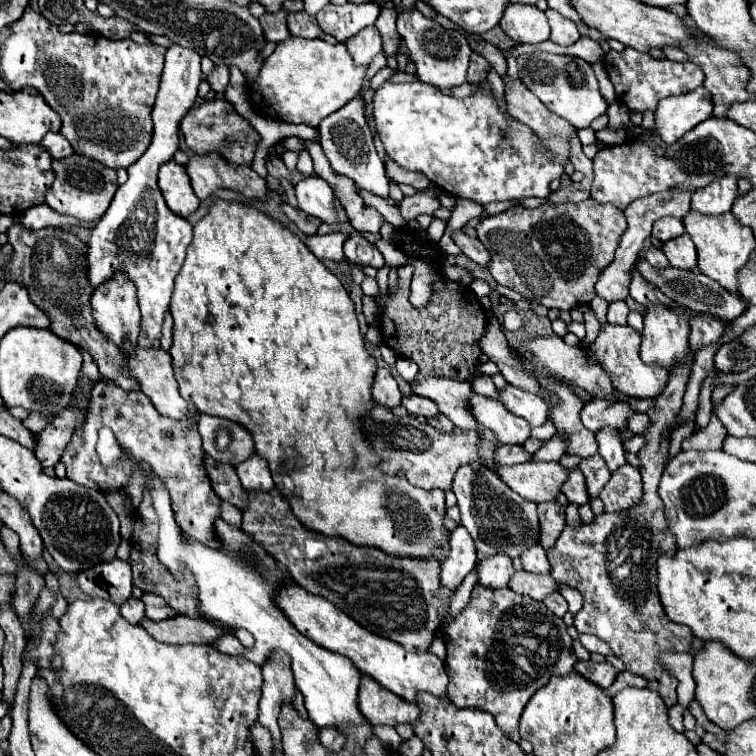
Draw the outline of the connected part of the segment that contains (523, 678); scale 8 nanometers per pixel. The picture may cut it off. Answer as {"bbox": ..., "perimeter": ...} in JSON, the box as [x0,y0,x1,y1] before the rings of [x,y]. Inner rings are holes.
{"bbox":[441,583,579,743],"perimeter":[[[479,583],[471,591],[471,599],[463,611],[459,611],[449,625],[441,629],[441,637],[447,645],[447,659],[445,669],[449,675],[447,697],[453,701],[455,707],[461,709],[481,709],[495,717],[495,723],[501,731],[519,743],[519,717],[527,701],[533,693],[543,687],[553,675],[567,675],[573,671],[575,663],[579,661],[573,651],[573,639],[567,633],[567,625],[563,619],[553,615],[545,603],[533,601],[527,595],[519,595],[505,589],[487,589]]]}

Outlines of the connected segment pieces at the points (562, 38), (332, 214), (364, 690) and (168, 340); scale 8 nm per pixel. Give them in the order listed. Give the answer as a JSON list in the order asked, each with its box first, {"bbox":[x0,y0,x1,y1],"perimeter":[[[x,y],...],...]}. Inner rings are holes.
[{"bbox":[545,9,581,45],"perimeter":[[[547,9],[545,15],[547,15],[549,25],[551,25],[551,41],[555,41],[559,45],[573,45],[575,41],[579,41],[581,35],[579,35],[573,21],[565,19],[563,15],[559,15],[553,9]]]},{"bbox":[295,177,339,223],"perimeter":[[[321,177],[303,179],[295,185],[295,193],[299,207],[305,213],[321,219],[323,223],[339,223],[335,195],[333,189],[327,185],[327,181],[323,181]]]},{"bbox":[359,675,419,727],"perimeter":[[[363,675],[359,685],[359,709],[371,725],[395,727],[419,719],[419,707],[415,703],[405,703],[405,699],[393,695],[369,675]]]},{"bbox":[161,315,173,351],"perimeter":[[[167,315],[165,329],[163,329],[163,335],[161,335],[161,349],[169,351],[171,345],[173,345],[173,319],[171,319],[171,315]]]}]

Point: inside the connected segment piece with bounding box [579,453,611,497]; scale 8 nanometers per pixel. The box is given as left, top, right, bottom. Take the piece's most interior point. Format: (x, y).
(595, 470)

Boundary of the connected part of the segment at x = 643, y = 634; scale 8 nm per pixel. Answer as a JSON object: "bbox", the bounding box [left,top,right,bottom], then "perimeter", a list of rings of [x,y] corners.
{"bbox":[547,375,693,707],"perimeter":[[[671,375],[667,387],[647,411],[651,425],[641,433],[647,443],[637,453],[643,477],[641,503],[623,511],[601,513],[593,523],[581,523],[577,527],[565,525],[555,547],[547,551],[551,575],[559,579],[559,583],[577,589],[585,599],[583,609],[575,615],[579,633],[591,633],[609,643],[615,657],[625,663],[625,669],[647,677],[647,687],[655,689],[667,707],[677,705],[677,679],[665,671],[665,665],[659,663],[659,655],[665,651],[689,653],[693,633],[689,627],[669,621],[659,599],[657,559],[661,553],[677,549],[677,545],[667,525],[665,505],[657,489],[669,459],[669,437],[677,425],[687,381],[689,379],[681,379],[681,375]]]}

